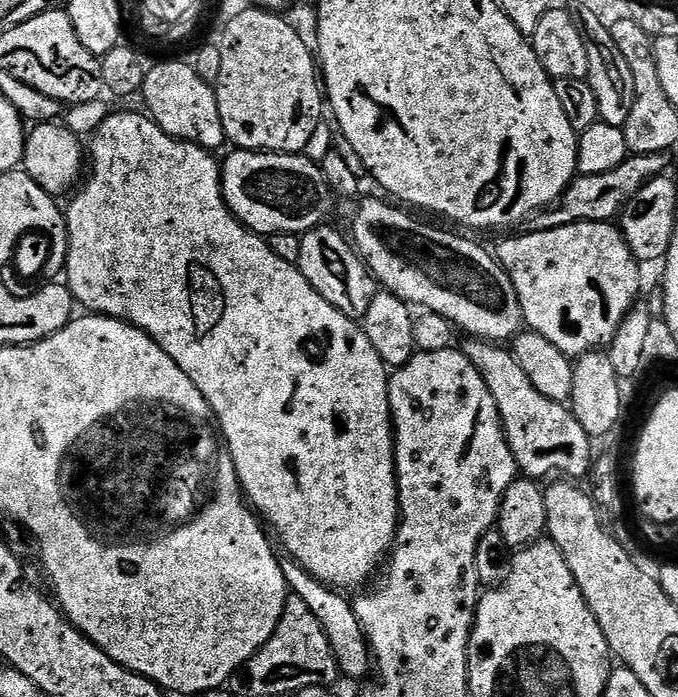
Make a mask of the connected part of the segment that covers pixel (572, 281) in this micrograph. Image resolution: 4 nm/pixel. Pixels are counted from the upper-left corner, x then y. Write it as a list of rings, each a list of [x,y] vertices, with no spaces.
[[[582,222],[558,226],[554,230],[525,232],[525,236],[512,236],[494,248],[496,259],[518,294],[525,325],[531,331],[542,334],[546,342],[554,342],[554,346],[558,346],[558,350],[570,358],[607,349],[618,326],[637,303],[636,295],[640,292],[641,265],[625,242],[624,233],[612,222]]]

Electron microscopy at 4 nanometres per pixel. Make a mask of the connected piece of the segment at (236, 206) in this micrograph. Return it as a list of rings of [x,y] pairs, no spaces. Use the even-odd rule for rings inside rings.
[[[232,150],[228,157],[223,157],[222,171],[220,174],[220,185],[224,191],[224,200],[228,204],[228,209],[234,213],[244,225],[252,232],[257,233],[265,238],[272,238],[275,232],[296,232],[295,234],[303,234],[312,228],[319,228],[325,223],[324,220],[332,212],[332,196],[334,197],[334,189],[328,185],[324,177],[323,170],[320,169],[319,163],[314,159],[307,160],[304,154],[281,154],[279,152],[250,152],[247,150]]]

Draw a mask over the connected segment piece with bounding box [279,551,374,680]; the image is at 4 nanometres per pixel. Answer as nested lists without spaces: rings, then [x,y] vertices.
[[[281,551],[279,553],[282,574],[288,583],[288,591],[293,596],[302,598],[306,606],[314,613],[314,618],[322,625],[322,630],[326,630],[326,638],[330,642],[330,650],[334,650],[334,658],[339,671],[344,672],[352,680],[360,680],[367,672],[371,673],[374,668],[372,649],[368,647],[368,639],[358,622],[358,614],[354,614],[352,600],[343,591],[330,588],[323,584],[314,574],[310,574],[290,553]]]

